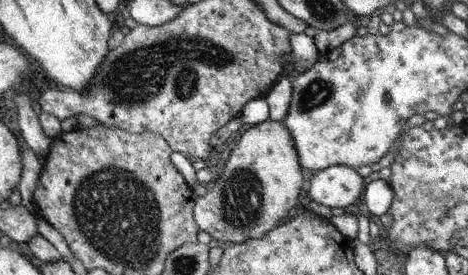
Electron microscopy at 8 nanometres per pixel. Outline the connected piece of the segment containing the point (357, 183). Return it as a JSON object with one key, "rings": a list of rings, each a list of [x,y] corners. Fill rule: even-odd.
{"rings":[[[337,164],[313,173],[308,183],[307,197],[319,205],[349,207],[363,191],[363,179],[355,168]]]}

